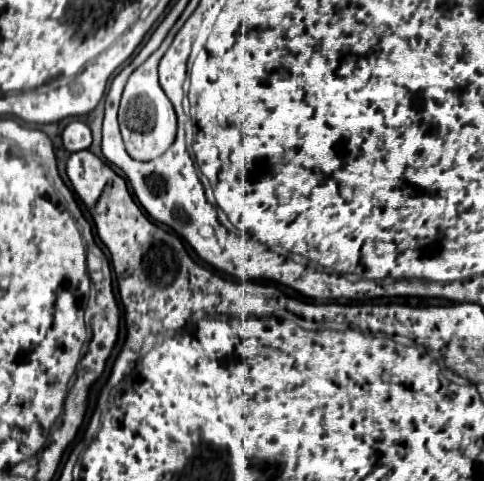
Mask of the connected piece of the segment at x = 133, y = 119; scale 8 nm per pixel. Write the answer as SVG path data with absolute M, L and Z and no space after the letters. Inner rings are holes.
M168 35L164 39L164 43L160 45L160 49L154 51L130 75L130 79L124 87L124 93L122 93L122 103L120 103L120 111L118 111L120 131L122 131L122 139L124 139L124 147L126 147L128 155L138 161L152 161L152 159L160 157L162 153L166 153L166 149L176 139L176 113L174 113L170 99L158 85L158 63L160 63L162 55L168 51L170 43L172 43L172 35Z

